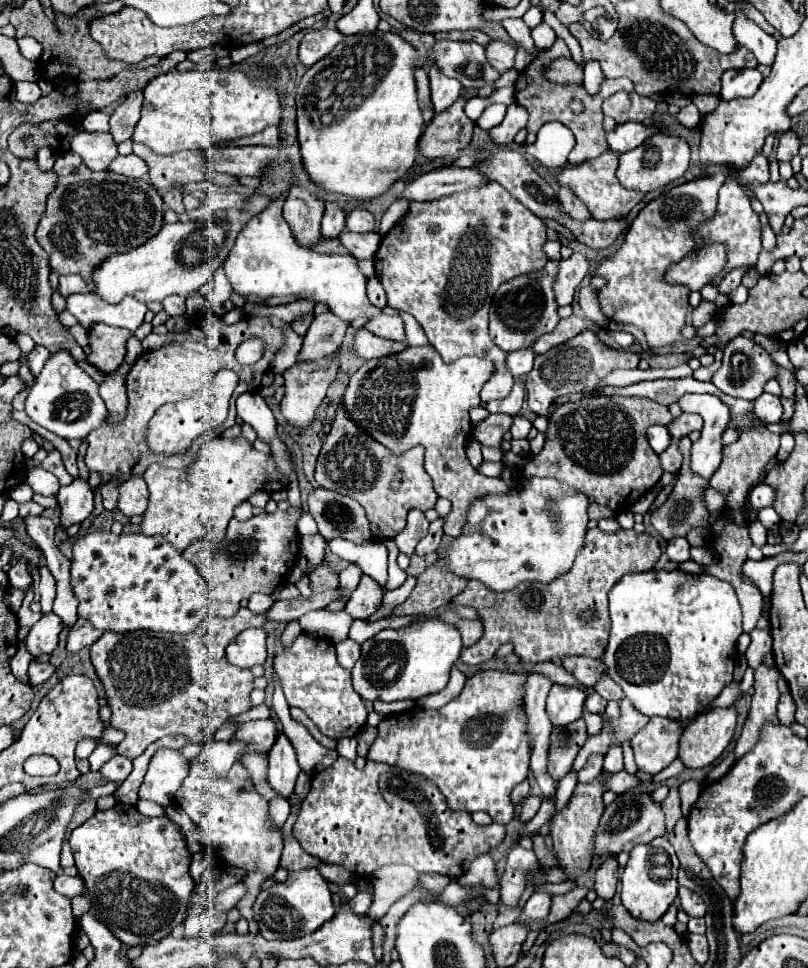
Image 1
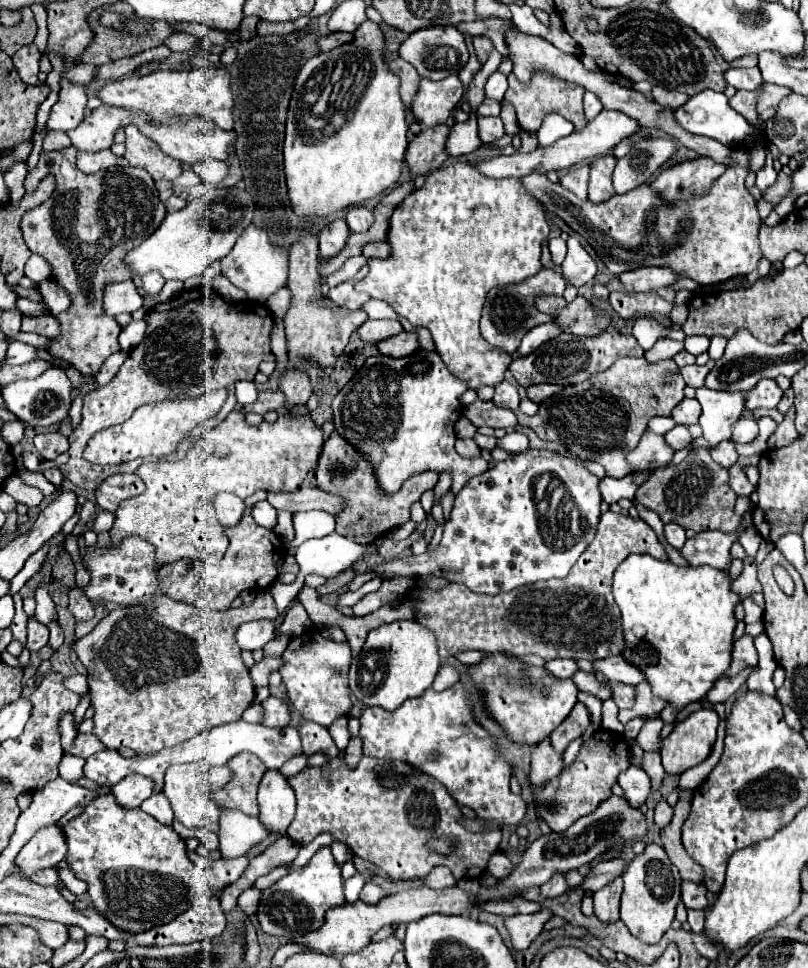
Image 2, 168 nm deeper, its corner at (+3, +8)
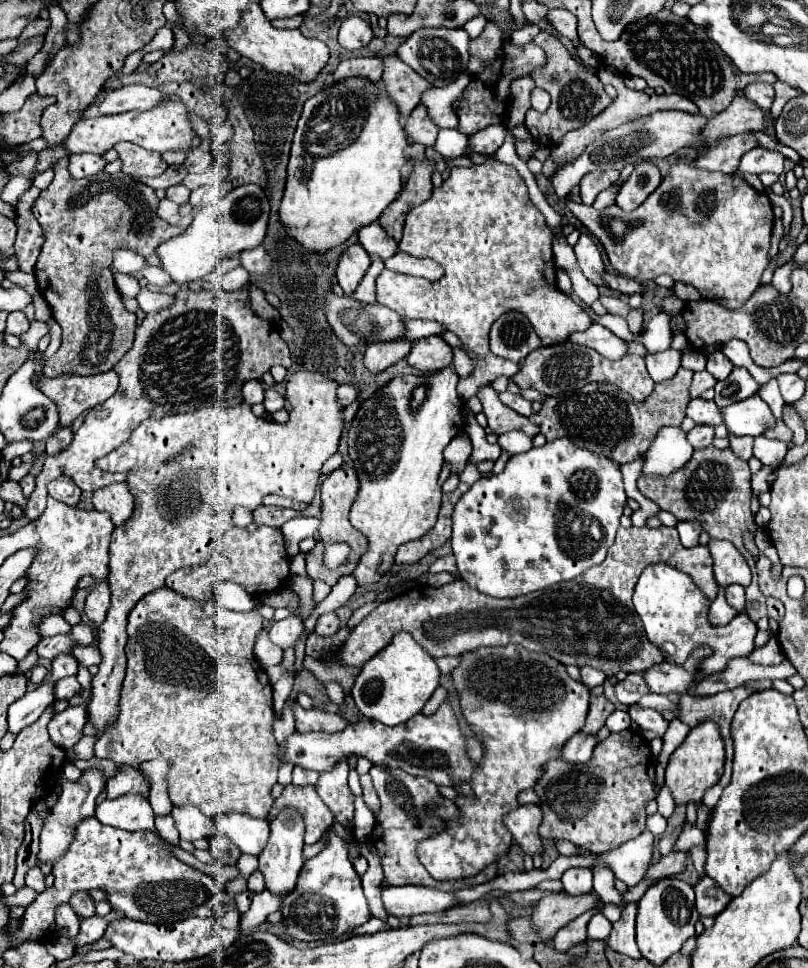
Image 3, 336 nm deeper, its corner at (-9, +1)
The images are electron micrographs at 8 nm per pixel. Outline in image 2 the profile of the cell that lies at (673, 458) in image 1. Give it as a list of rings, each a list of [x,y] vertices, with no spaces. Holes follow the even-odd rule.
[[[676,426],[676,428],[672,428],[668,434],[666,434],[666,440],[668,440],[668,444],[674,448],[674,450],[682,450],[682,448],[686,448],[690,442],[692,442],[692,436],[690,436],[690,432],[688,432],[688,428],[686,426]]]

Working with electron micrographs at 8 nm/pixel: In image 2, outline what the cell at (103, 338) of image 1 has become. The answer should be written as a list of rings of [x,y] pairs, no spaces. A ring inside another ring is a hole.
[[[74,146],[64,148],[64,150],[54,150],[54,152],[42,152],[38,166],[30,170],[24,180],[26,192],[34,192],[38,184],[42,182],[42,178],[46,178],[46,174],[52,174],[56,178],[56,188],[52,196],[44,204],[32,210],[26,210],[20,222],[20,230],[22,230],[26,246],[32,252],[40,254],[50,264],[52,268],[50,278],[58,282],[60,286],[64,286],[64,290],[68,290],[68,296],[72,298],[72,306],[64,314],[56,316],[56,320],[60,322],[60,336],[50,338],[46,350],[50,352],[50,356],[70,362],[82,374],[94,376],[98,374],[104,360],[110,354],[120,350],[118,346],[120,326],[114,318],[108,318],[108,314],[104,314],[104,308],[102,308],[104,282],[122,282],[124,278],[132,276],[132,270],[124,266],[124,258],[134,246],[138,246],[150,234],[154,234],[154,230],[162,224],[166,216],[166,208],[160,202],[154,180],[150,178],[146,170],[132,168],[128,164],[116,164],[96,174],[84,174],[76,168],[76,148]]]

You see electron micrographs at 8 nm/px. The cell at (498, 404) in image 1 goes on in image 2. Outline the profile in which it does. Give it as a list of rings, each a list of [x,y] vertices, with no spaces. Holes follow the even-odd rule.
[[[500,382],[496,384],[496,392],[494,392],[494,404],[500,408],[508,408],[508,410],[518,410],[518,388],[510,382]]]

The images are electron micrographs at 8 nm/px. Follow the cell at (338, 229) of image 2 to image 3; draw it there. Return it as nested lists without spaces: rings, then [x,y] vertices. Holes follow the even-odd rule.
[[[354,243],[340,253],[340,259],[336,265],[336,279],[346,295],[354,293],[356,285],[368,271],[370,263],[372,263],[370,255],[364,251],[364,247],[360,243]]]

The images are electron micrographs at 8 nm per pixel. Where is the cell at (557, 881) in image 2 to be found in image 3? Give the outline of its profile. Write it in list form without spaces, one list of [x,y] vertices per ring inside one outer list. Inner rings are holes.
[[[572,867],[562,875],[562,885],[568,895],[584,895],[592,891],[592,871],[586,867]]]

